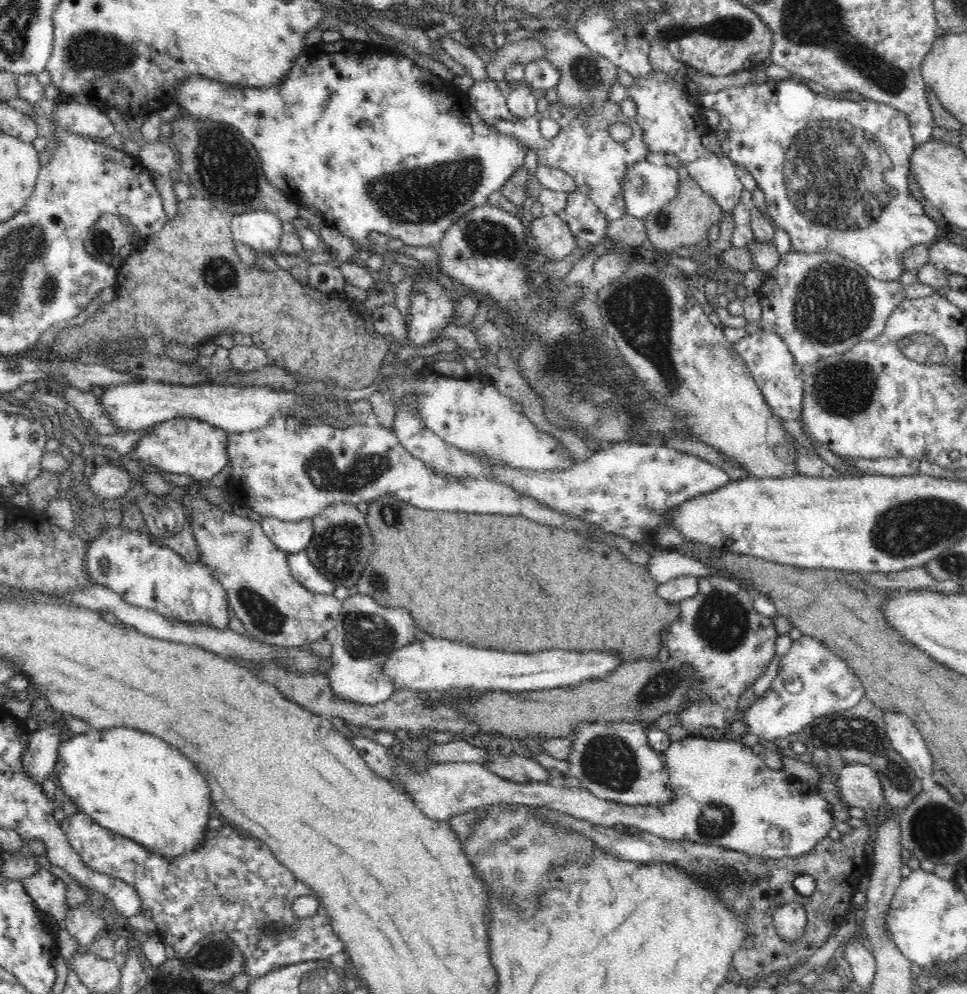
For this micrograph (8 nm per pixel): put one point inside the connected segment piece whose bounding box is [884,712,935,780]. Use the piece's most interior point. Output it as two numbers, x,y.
910,744

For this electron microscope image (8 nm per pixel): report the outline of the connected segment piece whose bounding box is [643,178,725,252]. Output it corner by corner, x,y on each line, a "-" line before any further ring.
692,179
681,180
676,198
672,198
658,212
643,218
646,238
659,250
676,251
680,248
699,248
707,239
708,230
714,224
720,225
724,218
722,207
708,196

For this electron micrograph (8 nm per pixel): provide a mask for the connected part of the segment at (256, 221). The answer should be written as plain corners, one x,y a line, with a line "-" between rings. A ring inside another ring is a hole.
250,211
231,217
233,240
264,254
279,251
282,223
268,211

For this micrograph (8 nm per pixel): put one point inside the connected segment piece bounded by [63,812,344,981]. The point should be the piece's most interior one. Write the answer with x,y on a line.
230,883

